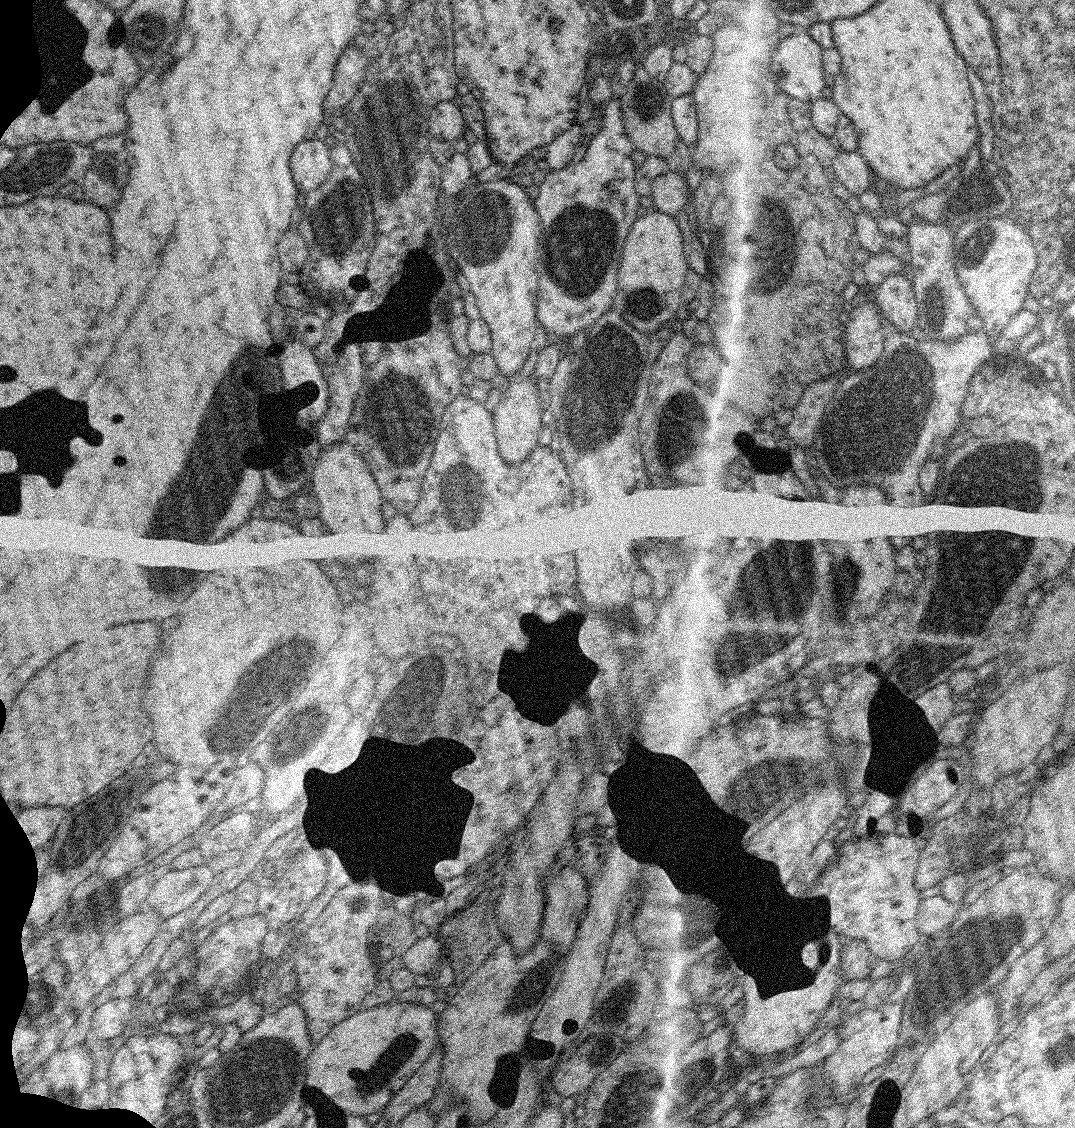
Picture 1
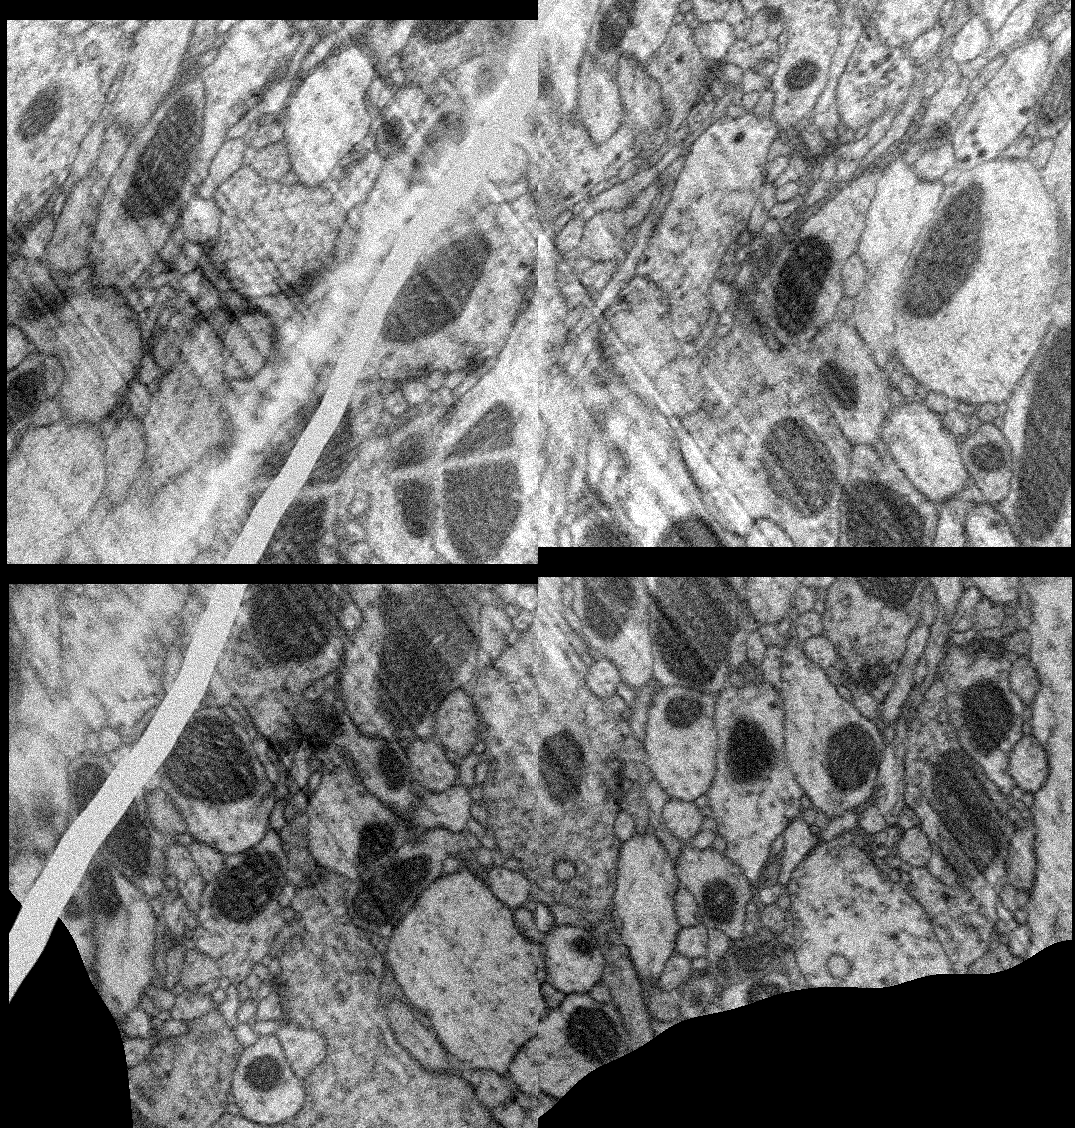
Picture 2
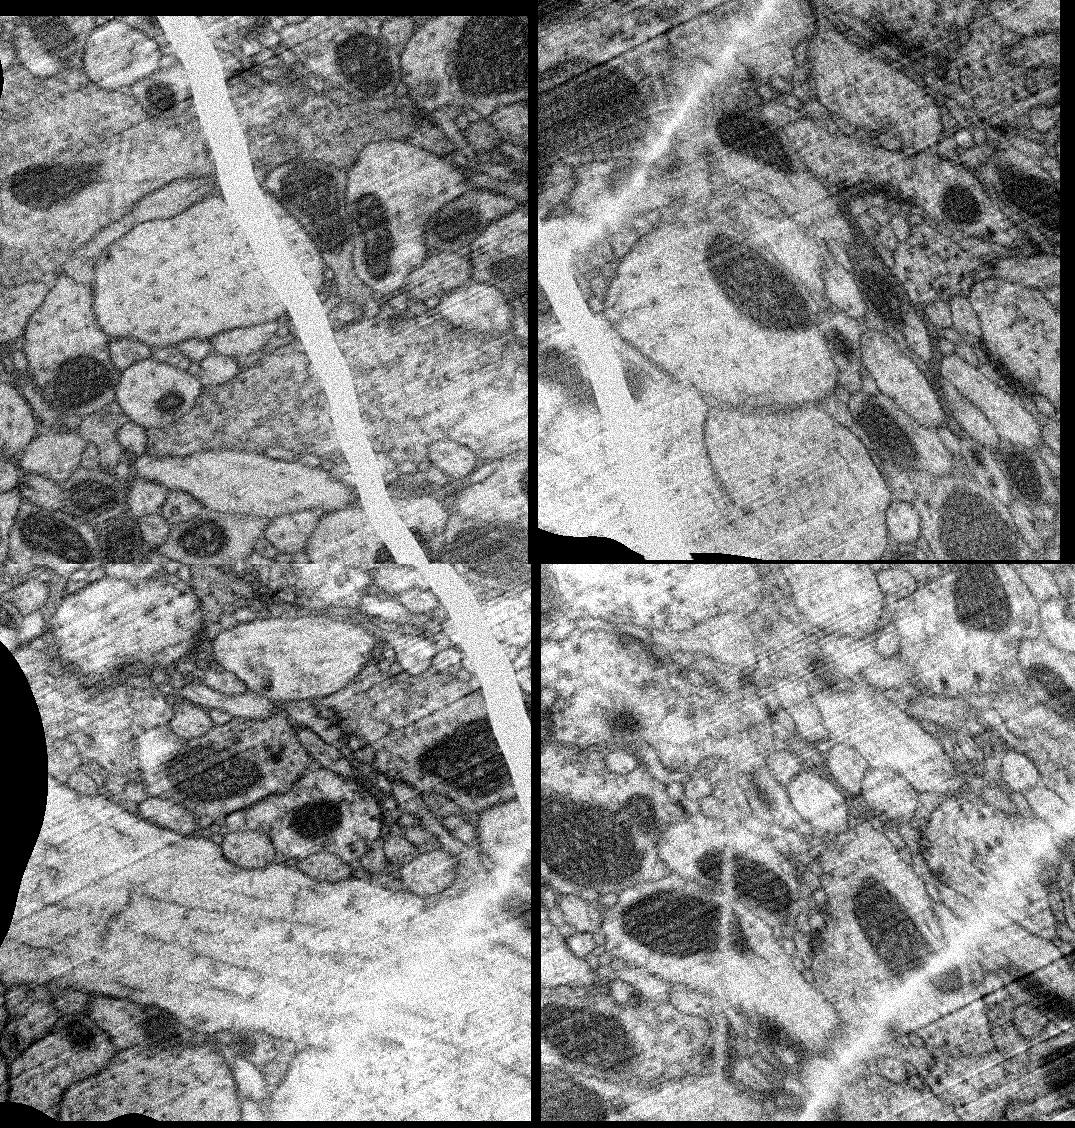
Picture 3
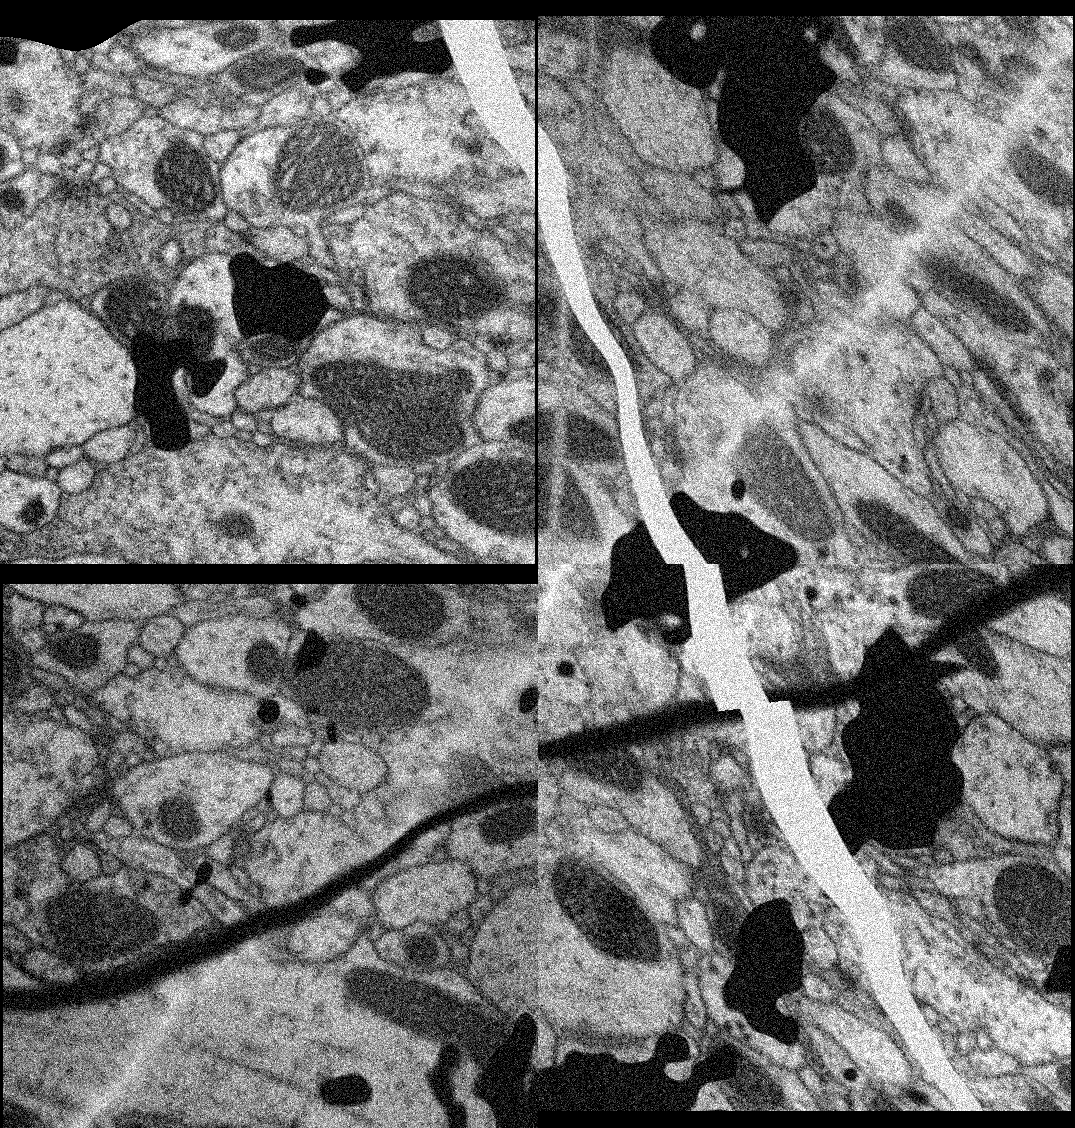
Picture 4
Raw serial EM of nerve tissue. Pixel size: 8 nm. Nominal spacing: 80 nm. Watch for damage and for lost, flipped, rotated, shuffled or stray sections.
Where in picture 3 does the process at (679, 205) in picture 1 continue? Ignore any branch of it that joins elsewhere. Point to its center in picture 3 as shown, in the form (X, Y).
(290, 535)

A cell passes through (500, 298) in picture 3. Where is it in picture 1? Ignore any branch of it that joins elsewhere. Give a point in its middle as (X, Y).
(863, 334)

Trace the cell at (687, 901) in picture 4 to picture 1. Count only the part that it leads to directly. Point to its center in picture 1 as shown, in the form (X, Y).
(248, 783)

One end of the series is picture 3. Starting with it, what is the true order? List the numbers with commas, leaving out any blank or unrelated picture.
3, 4, 2, 1

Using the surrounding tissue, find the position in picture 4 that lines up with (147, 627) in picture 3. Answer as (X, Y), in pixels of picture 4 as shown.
(38, 765)

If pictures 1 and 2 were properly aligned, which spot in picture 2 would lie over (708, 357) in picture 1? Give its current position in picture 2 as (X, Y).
(603, 684)

